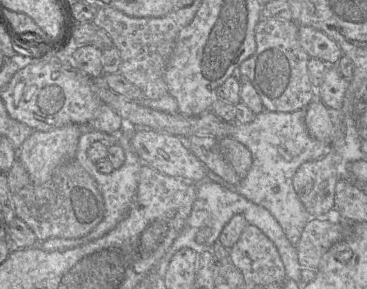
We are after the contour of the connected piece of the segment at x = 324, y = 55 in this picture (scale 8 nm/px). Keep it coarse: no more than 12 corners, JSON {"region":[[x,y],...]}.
{"region":[[299,26],[299,41],[310,58],[327,65],[343,52],[323,31]]}

